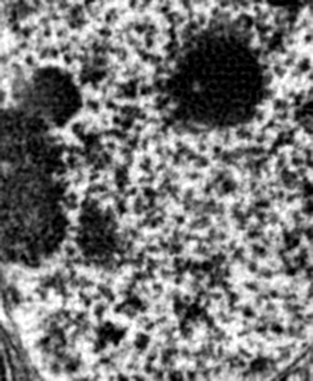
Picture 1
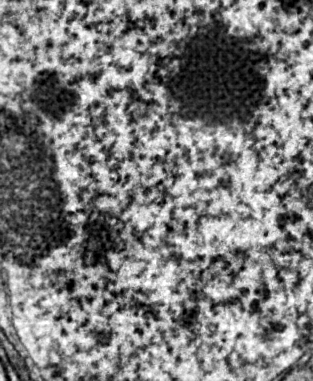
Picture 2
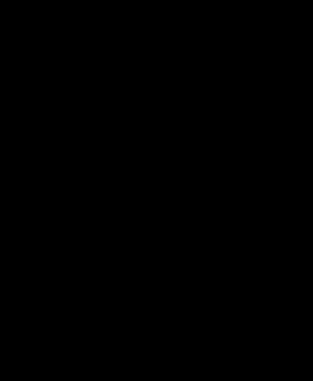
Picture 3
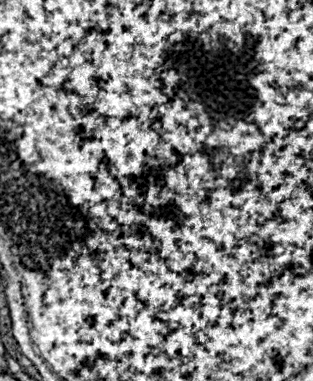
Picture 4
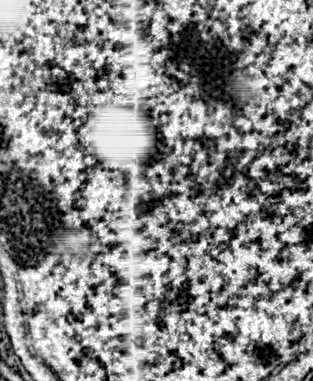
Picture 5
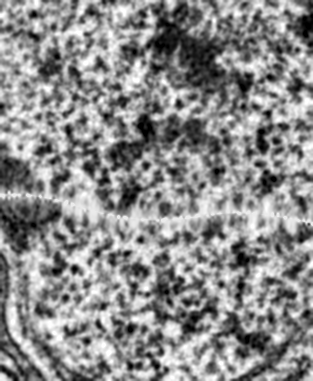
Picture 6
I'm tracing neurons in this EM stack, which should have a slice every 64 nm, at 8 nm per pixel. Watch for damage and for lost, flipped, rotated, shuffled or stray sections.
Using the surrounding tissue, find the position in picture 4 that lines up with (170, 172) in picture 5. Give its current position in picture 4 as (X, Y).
(179, 180)

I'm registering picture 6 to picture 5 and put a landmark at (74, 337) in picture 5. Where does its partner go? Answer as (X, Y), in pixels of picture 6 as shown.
(68, 319)

